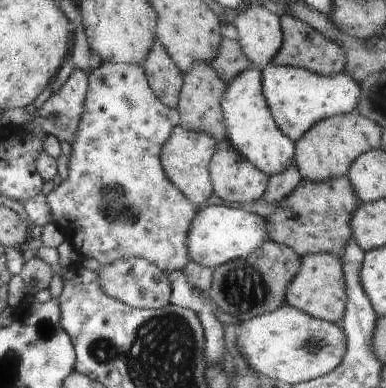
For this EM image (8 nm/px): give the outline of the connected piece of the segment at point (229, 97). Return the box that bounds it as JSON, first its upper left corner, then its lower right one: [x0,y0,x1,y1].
[221,64,295,177]

